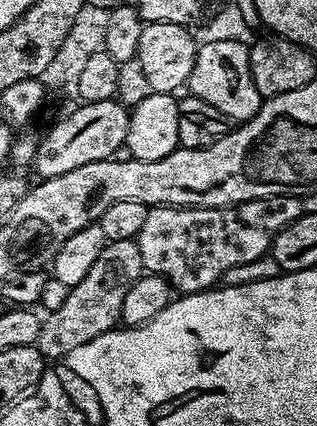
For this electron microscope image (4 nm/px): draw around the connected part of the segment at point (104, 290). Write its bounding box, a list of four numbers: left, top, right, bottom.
[35,240,145,362]

